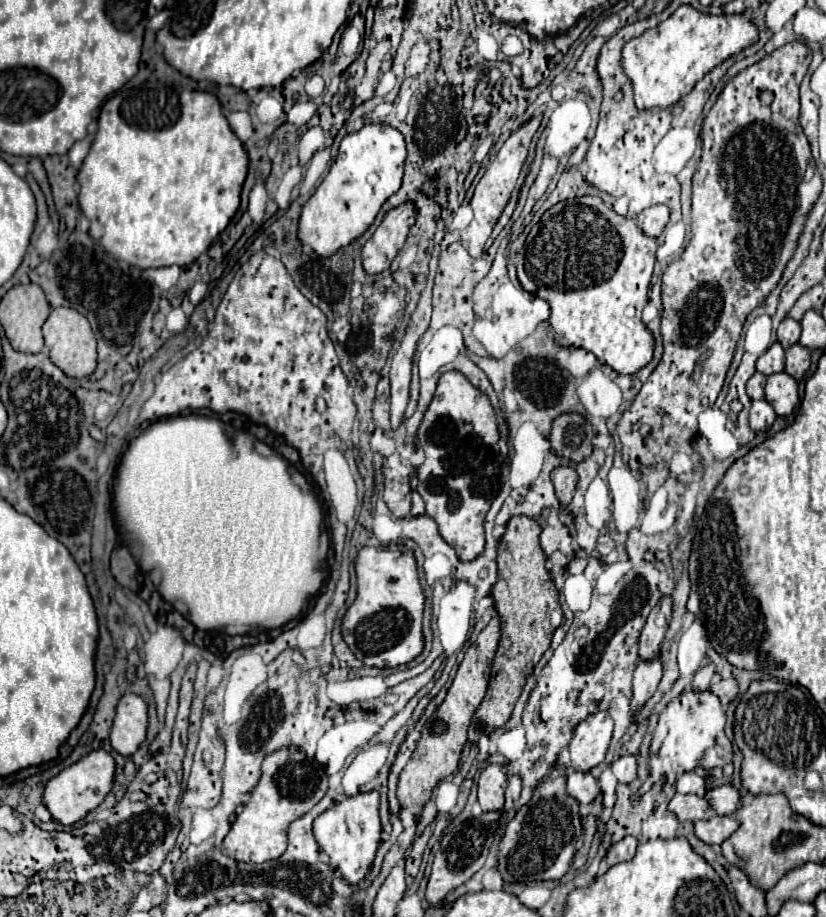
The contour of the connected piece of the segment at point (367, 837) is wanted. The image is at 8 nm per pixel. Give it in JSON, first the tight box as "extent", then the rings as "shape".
{"extent":[314,792,380,884],"shape":[[[366,792],[366,794],[356,794],[348,796],[346,800],[330,806],[326,812],[322,812],[314,824],[314,838],[318,846],[326,852],[330,862],[334,862],[336,870],[342,874],[344,880],[350,884],[358,884],[370,870],[378,844],[380,844],[380,816],[378,816],[378,792]]]}

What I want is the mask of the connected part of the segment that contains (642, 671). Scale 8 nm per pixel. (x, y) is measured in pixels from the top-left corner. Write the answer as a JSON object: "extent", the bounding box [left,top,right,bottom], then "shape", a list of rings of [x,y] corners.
{"extent":[632,660,662,714],"shape":[[[652,660],[648,664],[640,662],[634,670],[634,682],[632,682],[632,714],[636,714],[644,704],[646,700],[654,694],[658,682],[662,678],[662,664],[660,660]]]}

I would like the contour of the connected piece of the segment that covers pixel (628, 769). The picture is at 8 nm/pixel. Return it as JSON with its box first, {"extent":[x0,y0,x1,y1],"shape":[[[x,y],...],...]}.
{"extent":[610,756,638,784],"shape":[[[620,756],[616,762],[612,762],[610,768],[612,768],[614,776],[618,778],[618,782],[630,784],[636,778],[638,764],[636,764],[636,758],[634,756]]]}

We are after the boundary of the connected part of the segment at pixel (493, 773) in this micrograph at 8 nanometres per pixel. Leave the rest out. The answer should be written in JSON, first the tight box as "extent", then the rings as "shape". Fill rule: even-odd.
{"extent":[478,764,508,812],"shape":[[[488,764],[480,772],[478,780],[478,802],[484,812],[500,810],[504,806],[504,790],[506,790],[508,776],[502,766]]]}

